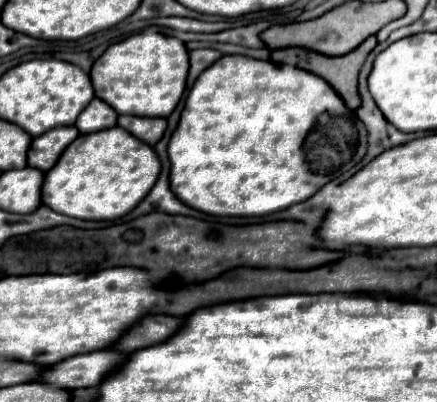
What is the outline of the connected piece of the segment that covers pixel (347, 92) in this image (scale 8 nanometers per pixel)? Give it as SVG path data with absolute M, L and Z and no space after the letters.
M370 36L366 38L356 50L344 54L344 56L322 56L322 54L316 54L312 50L304 50L304 48L286 48L286 50L274 50L272 52L272 60L276 64L282 64L282 62L290 62L290 64L296 64L298 68L302 70L308 70L320 78L324 78L334 90L336 94L340 94L340 98L344 100L344 104L350 108L350 110L356 110L360 106L360 96L358 96L358 72L360 72L360 66L364 64L368 52L376 46L376 36Z

